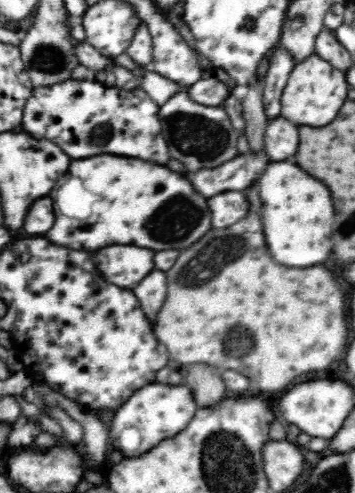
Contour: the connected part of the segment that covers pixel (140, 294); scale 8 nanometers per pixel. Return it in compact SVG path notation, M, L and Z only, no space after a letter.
M153 271L147 275L139 286L133 290L137 298L138 305L145 312L145 317L149 320L151 328L154 329L159 310L163 307L165 293L167 293L167 277L163 271Z

